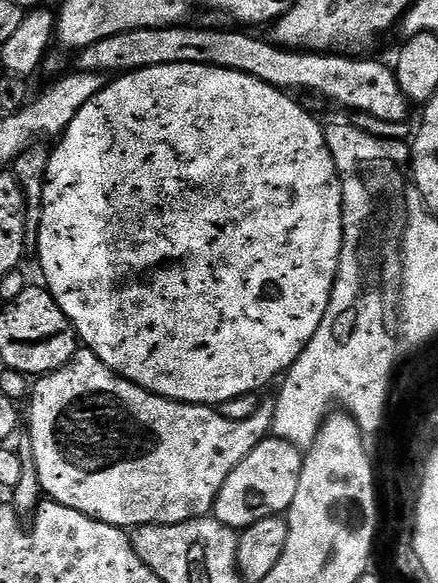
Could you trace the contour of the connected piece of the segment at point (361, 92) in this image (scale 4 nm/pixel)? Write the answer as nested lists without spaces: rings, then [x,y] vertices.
[[[185,25],[182,27],[163,27],[162,29],[134,29],[133,31],[127,31],[126,33],[114,33],[114,37],[106,37],[102,41],[98,41],[94,45],[89,47],[83,47],[81,51],[75,56],[76,65],[74,65],[77,72],[81,71],[97,71],[103,73],[111,73],[110,71],[116,71],[112,73],[127,73],[129,71],[141,71],[147,67],[157,67],[158,65],[186,65],[187,63],[193,63],[194,65],[210,65],[211,67],[221,67],[222,69],[230,69],[231,71],[241,71],[247,75],[254,76],[255,79],[261,79],[264,83],[269,83],[271,87],[278,87],[281,89],[287,89],[289,92],[297,93],[296,91],[313,91],[316,95],[321,95],[324,99],[333,99],[340,107],[349,107],[352,111],[361,111],[364,115],[369,115],[370,118],[375,119],[377,124],[384,121],[390,121],[394,125],[400,123],[408,123],[410,117],[408,117],[408,110],[410,110],[410,104],[408,98],[402,93],[402,89],[398,85],[396,80],[395,70],[391,66],[388,67],[384,63],[375,63],[372,59],[356,59],[360,57],[349,57],[344,53],[317,53],[315,51],[309,51],[307,49],[285,49],[275,42],[269,41],[267,43],[264,39],[255,39],[252,35],[247,35],[247,30],[236,29],[240,31],[219,31],[216,27],[192,27],[193,25]]]

